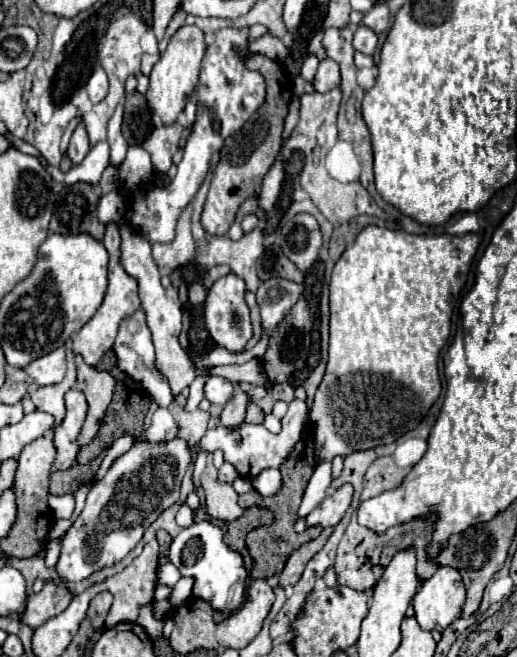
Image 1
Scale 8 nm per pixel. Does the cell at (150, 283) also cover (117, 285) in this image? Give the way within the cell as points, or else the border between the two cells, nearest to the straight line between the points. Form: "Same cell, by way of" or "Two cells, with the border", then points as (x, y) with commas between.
Two cells, with the border (120, 225), (121, 263), (124, 270), (137, 280), (141, 307)

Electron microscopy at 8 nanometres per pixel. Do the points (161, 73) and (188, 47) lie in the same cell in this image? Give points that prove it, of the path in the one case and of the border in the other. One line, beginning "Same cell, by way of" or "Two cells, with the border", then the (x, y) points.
Same cell, by way of (163, 70)

